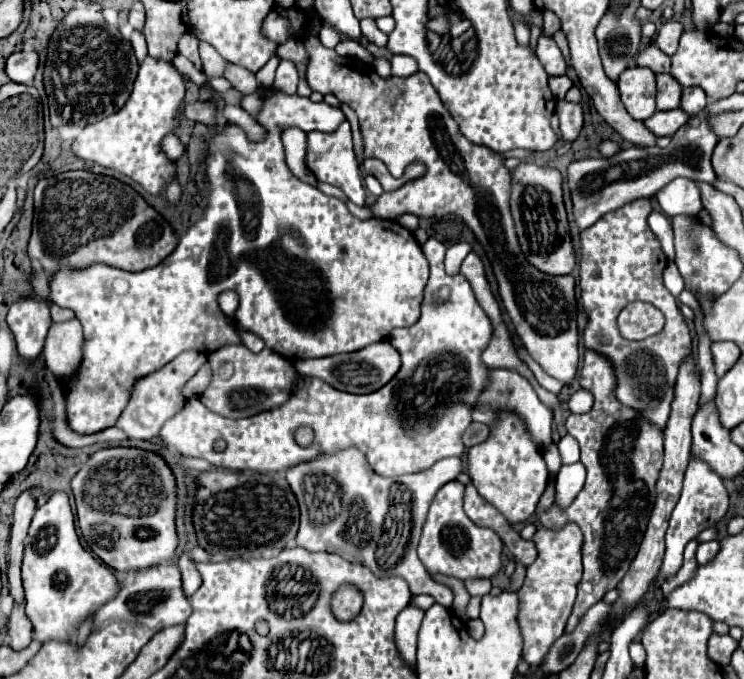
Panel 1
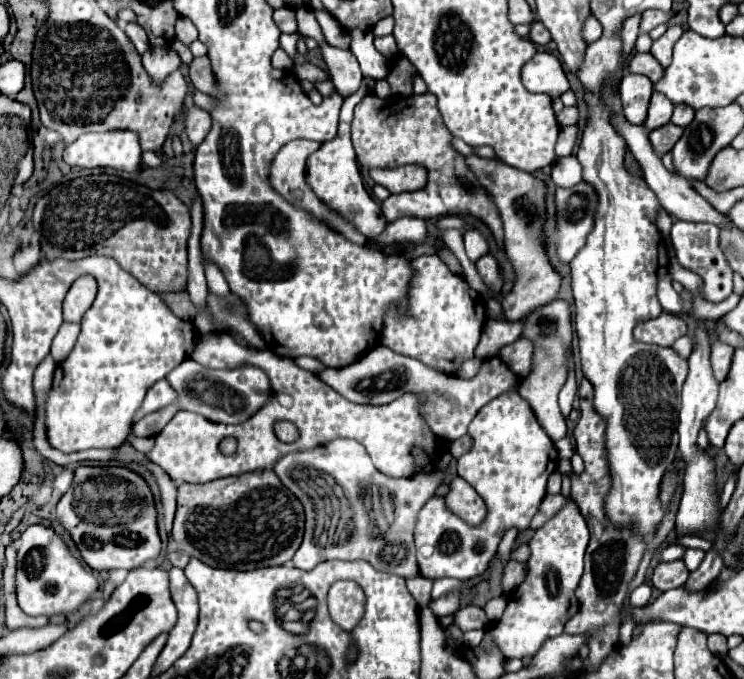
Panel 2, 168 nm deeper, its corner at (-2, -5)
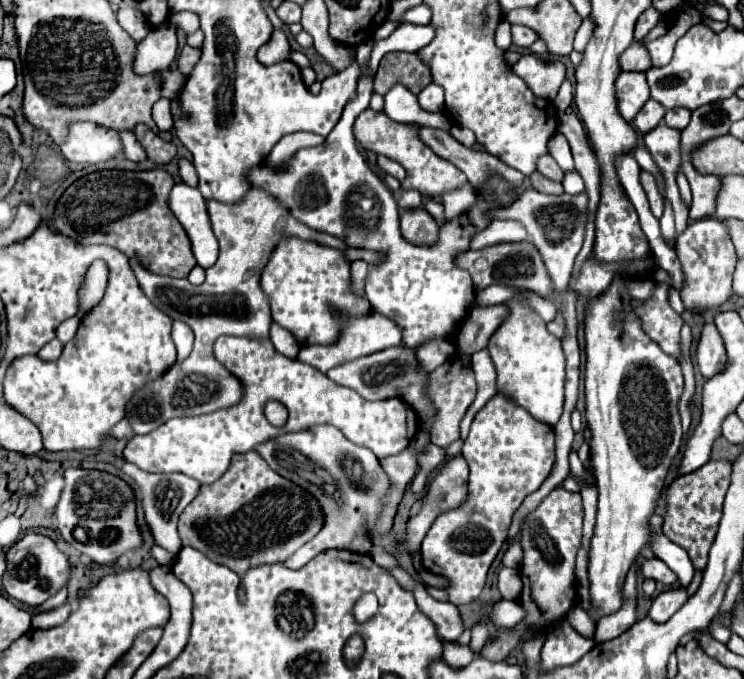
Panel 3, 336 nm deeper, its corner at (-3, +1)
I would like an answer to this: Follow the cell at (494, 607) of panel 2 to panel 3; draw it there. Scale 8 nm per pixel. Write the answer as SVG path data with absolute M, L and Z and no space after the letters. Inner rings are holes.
M498 601L494 607L494 623L496 627L516 627L526 617L526 611L518 601Z

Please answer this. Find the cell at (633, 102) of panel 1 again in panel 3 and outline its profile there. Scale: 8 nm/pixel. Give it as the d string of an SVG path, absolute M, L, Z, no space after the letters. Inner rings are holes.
M620 73L616 79L616 99L618 99L618 113L630 123L636 113L644 107L650 99L650 89L646 85L644 73Z

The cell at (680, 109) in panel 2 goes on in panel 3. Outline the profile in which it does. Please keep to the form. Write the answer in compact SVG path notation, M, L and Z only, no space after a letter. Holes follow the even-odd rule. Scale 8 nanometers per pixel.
M672 109L672 111L666 111L666 115L664 115L664 123L678 131L682 131L688 125L688 121L690 121L688 109Z

